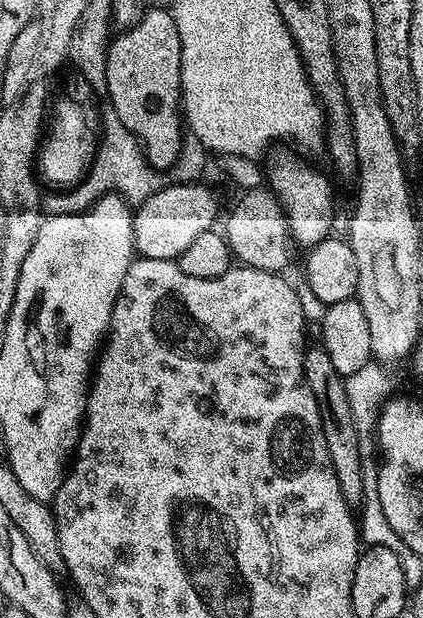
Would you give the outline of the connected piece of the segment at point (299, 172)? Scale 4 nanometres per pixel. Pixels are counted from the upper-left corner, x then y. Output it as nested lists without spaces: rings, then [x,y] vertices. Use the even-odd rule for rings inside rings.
[[[281,150],[269,162],[265,174],[269,177],[268,189],[272,191],[274,197],[280,202],[282,212],[285,216],[286,224],[289,226],[289,237],[294,243],[297,242],[304,248],[318,246],[324,238],[330,237],[333,226],[333,190],[329,187],[329,182],[313,166],[308,166],[301,158],[296,158],[289,150]]]

